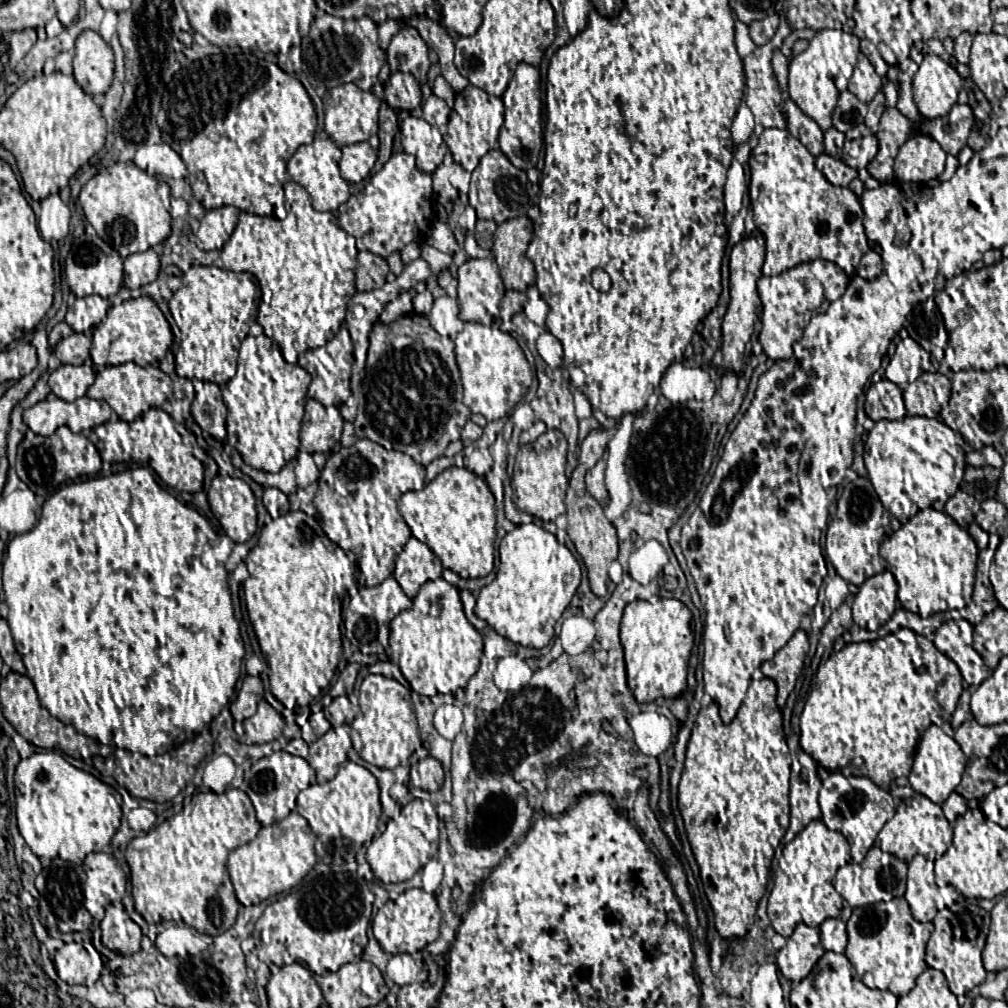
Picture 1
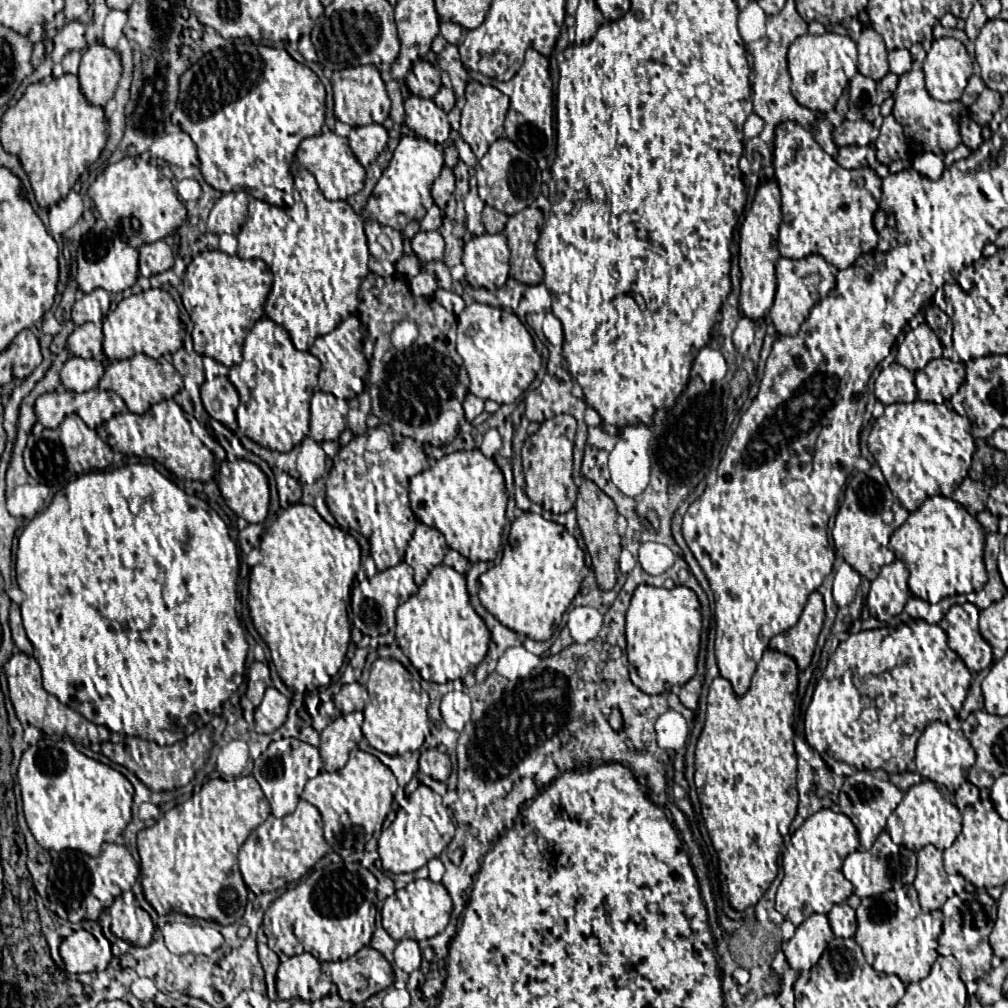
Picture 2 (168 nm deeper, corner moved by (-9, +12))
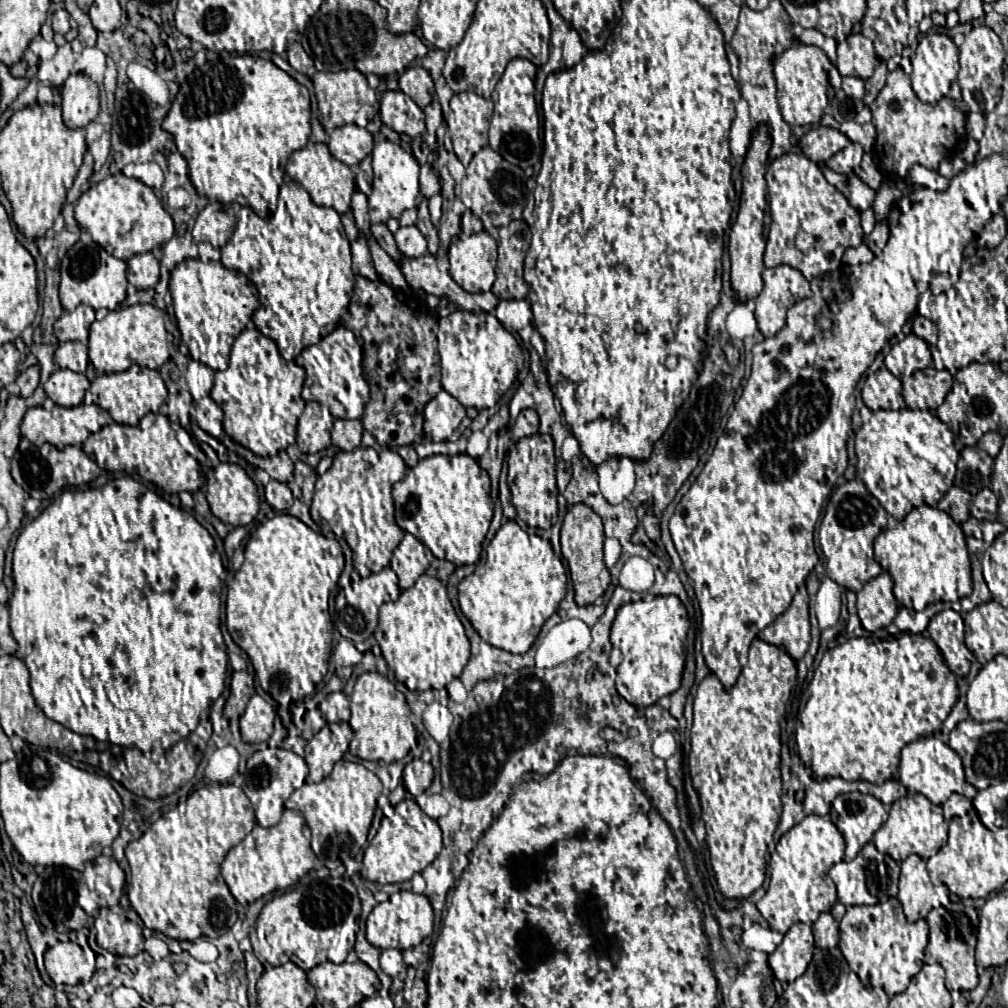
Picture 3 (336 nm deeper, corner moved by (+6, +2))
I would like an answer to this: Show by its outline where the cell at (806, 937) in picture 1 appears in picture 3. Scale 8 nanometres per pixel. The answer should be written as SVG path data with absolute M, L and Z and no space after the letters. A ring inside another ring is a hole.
M793 925L783 943L769 955L769 967L779 981L795 981L801 977L813 957L813 933L811 925Z

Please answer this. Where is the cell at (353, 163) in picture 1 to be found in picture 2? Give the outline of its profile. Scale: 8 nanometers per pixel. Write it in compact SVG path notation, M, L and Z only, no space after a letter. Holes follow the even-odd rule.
M364 125L364 127L354 127L348 135L350 149L356 155L356 159L368 167L386 147L388 143L388 133L382 125Z

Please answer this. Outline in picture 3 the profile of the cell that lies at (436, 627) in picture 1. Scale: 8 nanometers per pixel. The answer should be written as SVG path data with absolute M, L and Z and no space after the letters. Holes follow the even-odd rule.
M421 575L411 589L401 591L397 601L381 605L374 637L395 679L411 691L443 689L451 679L461 675L469 661L465 629L449 601L446 586L431 575Z

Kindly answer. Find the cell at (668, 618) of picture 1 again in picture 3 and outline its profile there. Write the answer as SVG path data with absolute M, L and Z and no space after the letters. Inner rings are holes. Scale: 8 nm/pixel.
M675 595L639 599L623 605L611 627L611 643L623 655L617 667L617 691L635 707L649 707L661 697L681 687L685 651L683 643L689 629L685 605Z

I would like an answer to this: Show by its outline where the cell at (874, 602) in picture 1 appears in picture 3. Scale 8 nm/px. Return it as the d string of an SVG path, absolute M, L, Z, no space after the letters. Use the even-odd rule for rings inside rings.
M887 571L865 583L865 587L857 593L857 611L867 631L891 625L899 611L899 603L893 595L893 579Z

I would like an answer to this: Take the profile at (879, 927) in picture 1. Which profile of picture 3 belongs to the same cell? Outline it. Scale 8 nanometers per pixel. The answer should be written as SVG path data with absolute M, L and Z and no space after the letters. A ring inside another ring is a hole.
M894 900L892 901L893 906L891 906L888 902L883 903L882 909L881 905L877 903L877 905L855 905L855 907L847 907L847 913L845 913L845 917L841 919L841 925L839 925L839 931L841 931L841 941L839 941L839 947L841 947L841 951L843 951L843 955L845 955L845 959L847 959L847 963L849 963L849 967L859 975L859 979L865 983L865 985L873 985L873 987L883 987L885 989L885 993L889 995L889 997L893 997L893 995L897 995L897 993L901 993L901 991L905 991L907 989L907 985L909 985L909 981L911 981L911 977L915 977L919 971L921 971L921 967L923 967L923 949L925 949L925 945L927 945L927 923L925 919L920 919L917 923L909 923L907 919L905 919L905 915L903 915L903 911L901 909L894 907Z

